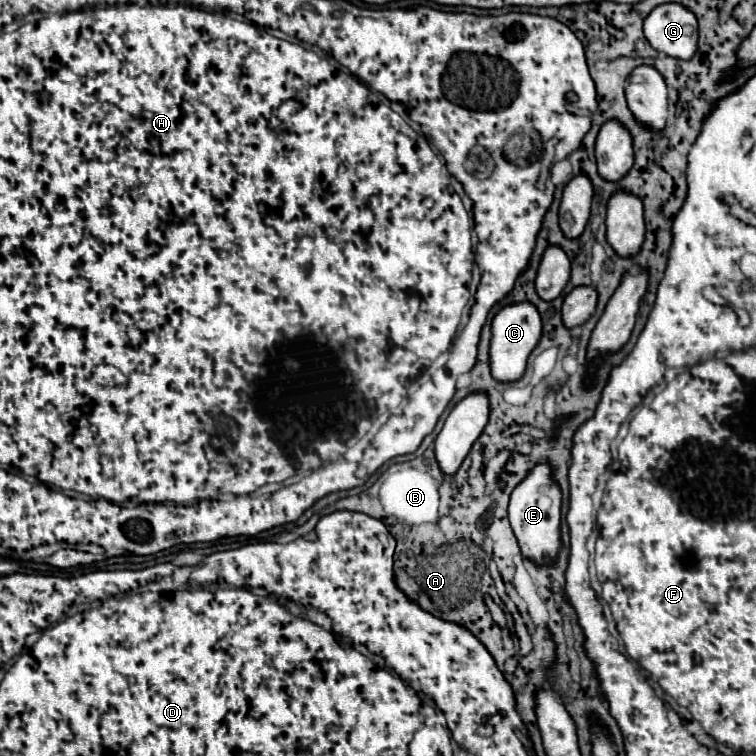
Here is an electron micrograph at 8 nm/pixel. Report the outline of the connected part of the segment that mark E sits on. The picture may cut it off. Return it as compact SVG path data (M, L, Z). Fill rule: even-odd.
M537 465L511 493L509 521L519 541L521 553L535 563L551 563L559 551L559 523L561 523L561 491L551 481L549 465Z

